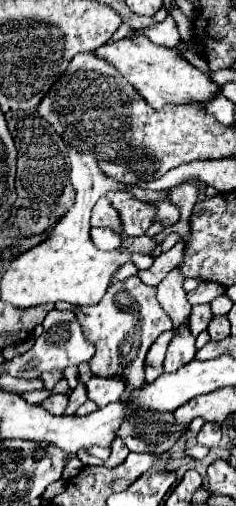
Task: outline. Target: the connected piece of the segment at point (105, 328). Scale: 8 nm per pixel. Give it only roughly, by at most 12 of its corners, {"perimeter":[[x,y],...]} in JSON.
{"perimeter":[[137,275],[75,307],[99,377],[145,381],[151,343],[173,321]]}

